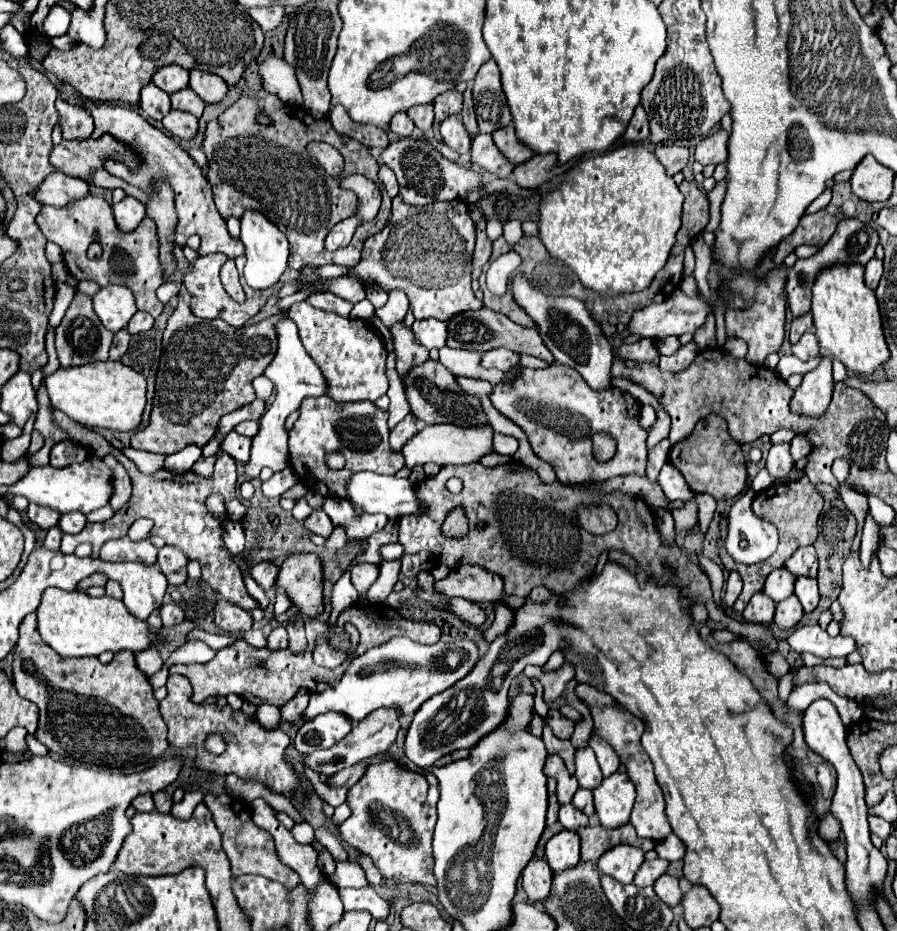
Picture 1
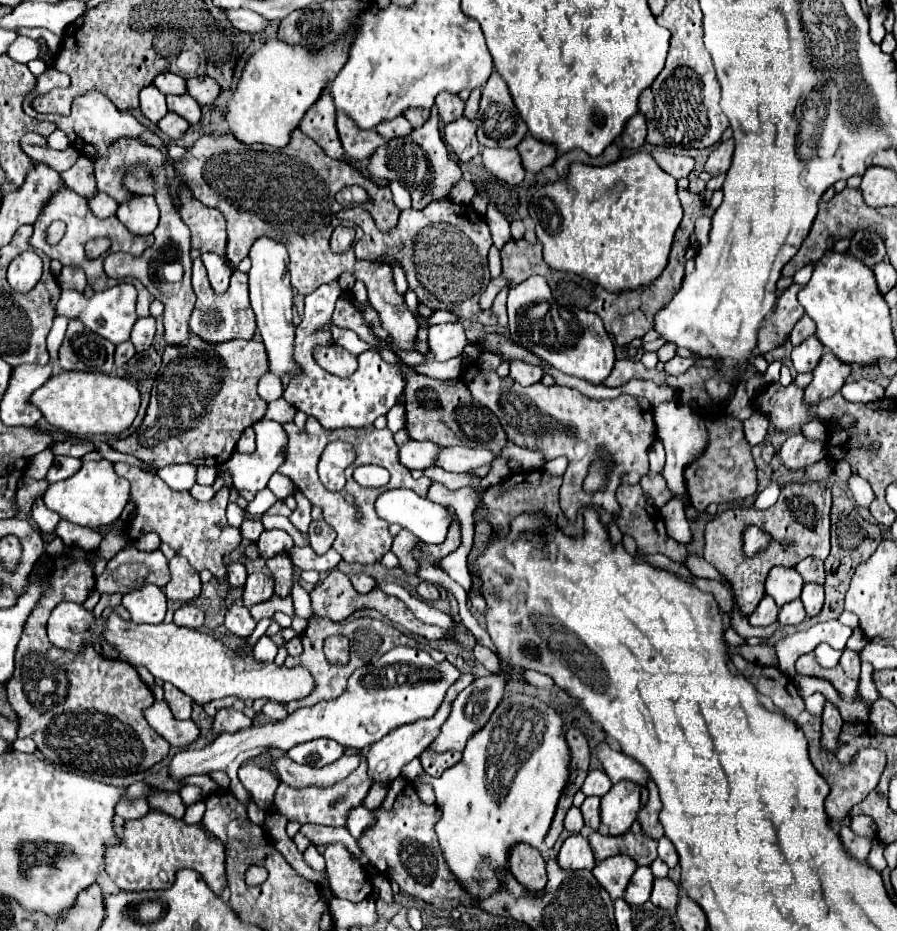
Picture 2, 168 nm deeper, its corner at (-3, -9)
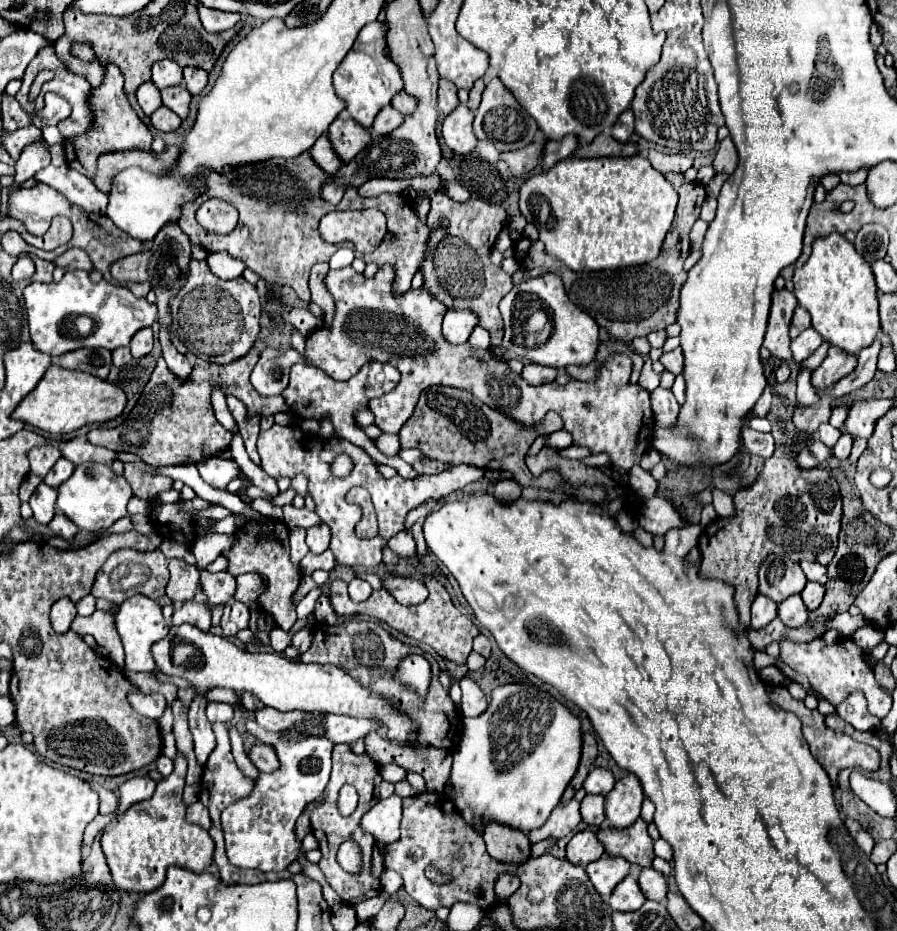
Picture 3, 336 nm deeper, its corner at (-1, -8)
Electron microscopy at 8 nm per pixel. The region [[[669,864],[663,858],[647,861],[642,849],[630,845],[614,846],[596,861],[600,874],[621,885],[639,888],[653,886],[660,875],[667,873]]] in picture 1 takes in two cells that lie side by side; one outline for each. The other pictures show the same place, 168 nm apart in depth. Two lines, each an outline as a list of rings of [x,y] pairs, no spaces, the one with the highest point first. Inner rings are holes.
[[[630,845],[608,849],[596,861],[600,874],[609,876],[621,885],[633,885],[633,878],[645,860],[644,851]]]
[[[656,858],[653,861],[644,860],[637,873],[635,873],[633,885],[639,888],[653,886],[660,875],[667,873],[669,864],[670,862],[663,858]]]

